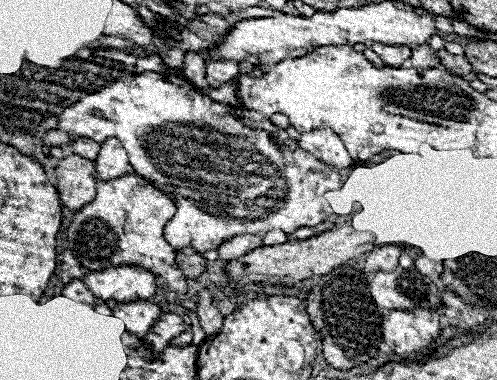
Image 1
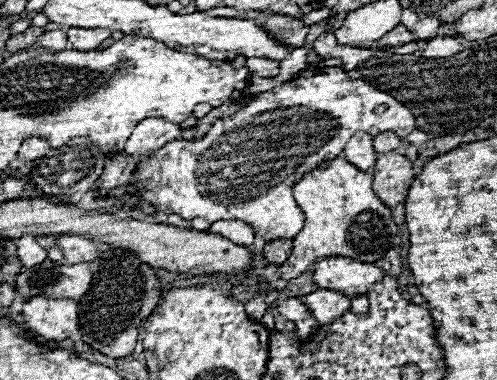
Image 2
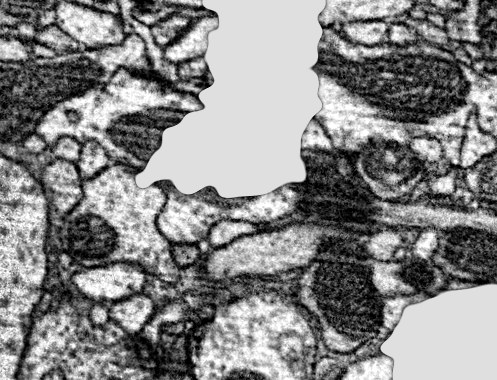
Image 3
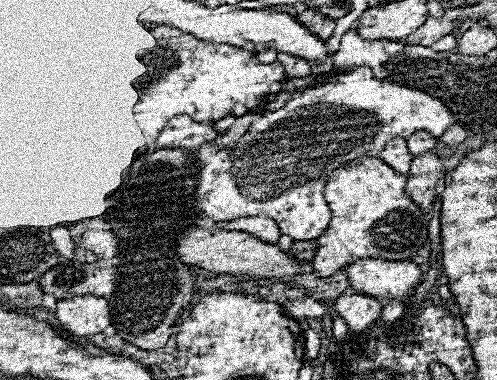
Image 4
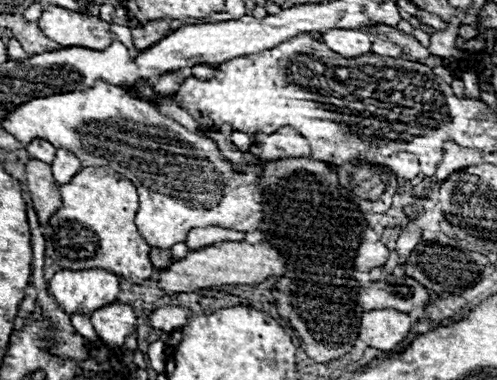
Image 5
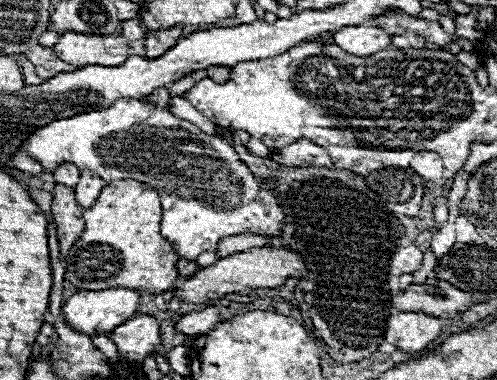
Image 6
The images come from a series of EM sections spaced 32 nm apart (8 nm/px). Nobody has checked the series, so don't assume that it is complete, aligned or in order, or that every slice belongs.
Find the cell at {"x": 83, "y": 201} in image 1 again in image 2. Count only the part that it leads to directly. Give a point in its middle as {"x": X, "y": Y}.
{"x": 392, "y": 174}

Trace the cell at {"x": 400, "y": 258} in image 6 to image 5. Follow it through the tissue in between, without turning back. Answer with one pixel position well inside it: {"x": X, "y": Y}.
{"x": 369, "y": 257}

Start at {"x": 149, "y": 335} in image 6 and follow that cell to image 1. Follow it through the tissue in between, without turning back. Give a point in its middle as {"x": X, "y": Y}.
{"x": 137, "y": 318}

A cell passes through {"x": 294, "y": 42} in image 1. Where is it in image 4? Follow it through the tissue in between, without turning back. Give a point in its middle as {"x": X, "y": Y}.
{"x": 260, "y": 31}

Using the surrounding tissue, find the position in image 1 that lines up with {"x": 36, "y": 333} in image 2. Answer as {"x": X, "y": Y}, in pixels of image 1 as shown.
{"x": 425, "y": 351}

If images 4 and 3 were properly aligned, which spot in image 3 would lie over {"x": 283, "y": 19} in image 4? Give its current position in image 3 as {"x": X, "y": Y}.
{"x": 202, "y": 23}

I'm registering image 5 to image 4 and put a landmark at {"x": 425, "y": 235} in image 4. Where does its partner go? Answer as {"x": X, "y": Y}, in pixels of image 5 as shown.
{"x": 45, "y": 246}

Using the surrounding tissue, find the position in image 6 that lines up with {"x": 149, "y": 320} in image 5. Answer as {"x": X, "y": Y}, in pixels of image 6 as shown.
{"x": 171, "y": 328}

